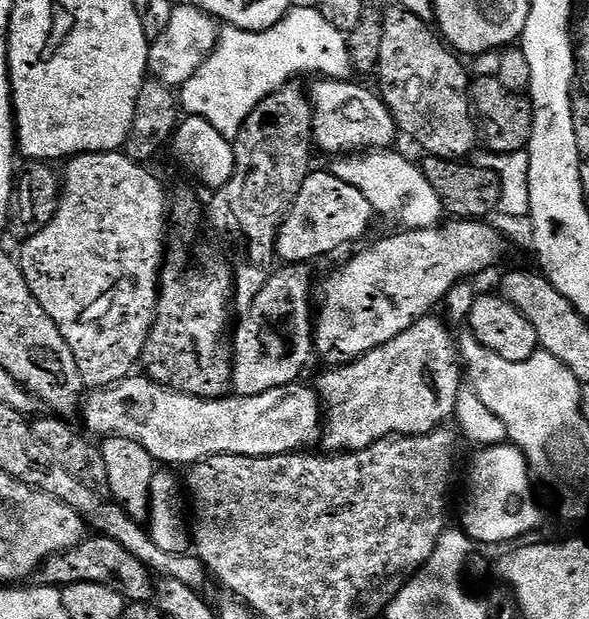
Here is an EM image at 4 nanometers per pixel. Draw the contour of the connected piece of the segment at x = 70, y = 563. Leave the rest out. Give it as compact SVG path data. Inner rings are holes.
M96 533L80 539L71 549L47 557L33 572L31 579L36 586L58 589L67 585L79 585L79 581L95 581L99 585L115 589L115 593L130 603L148 603L155 595L155 576L143 565L143 561L139 561L139 557L131 557L131 553L123 549L119 541L111 541L111 537Z

